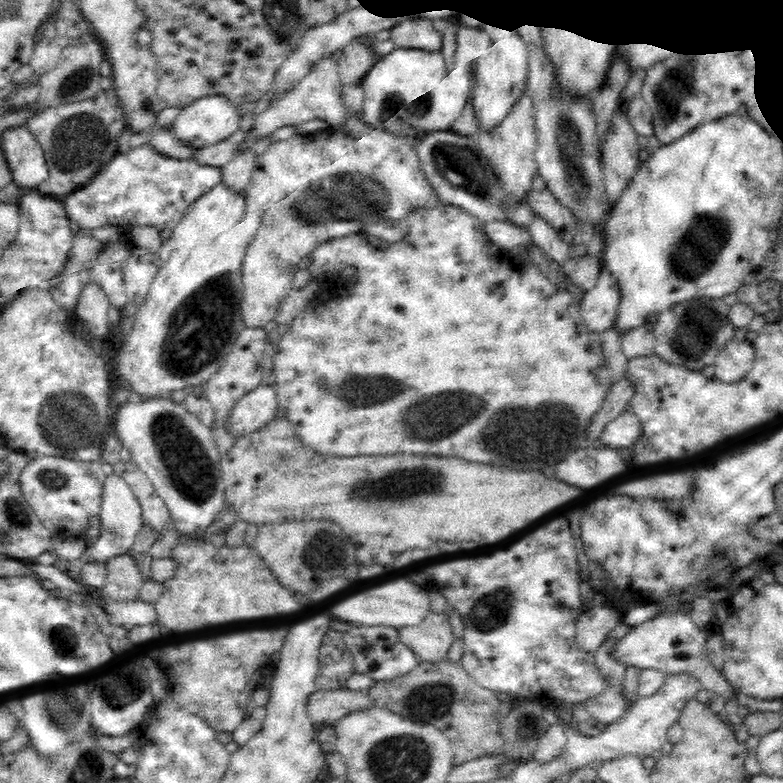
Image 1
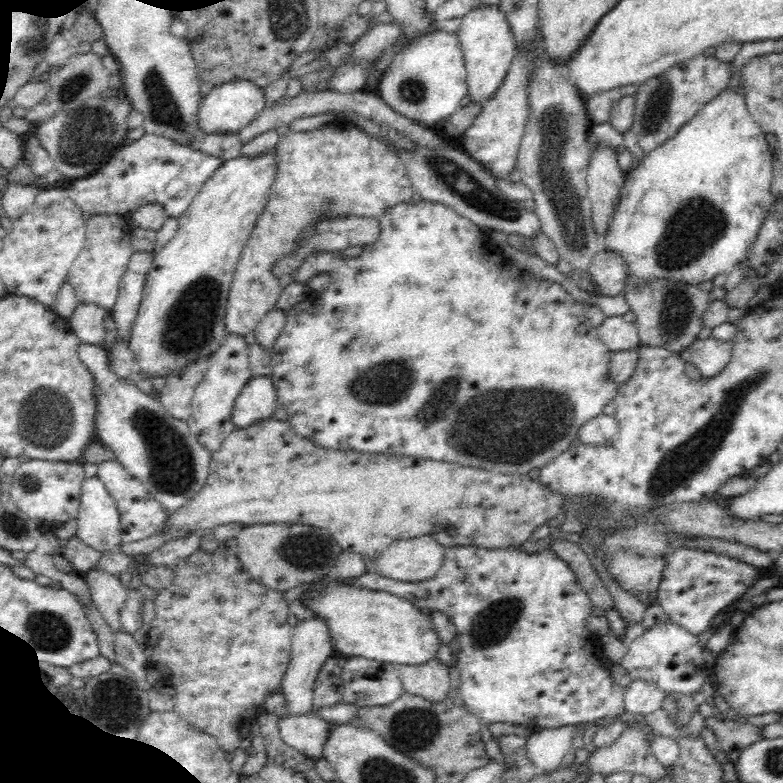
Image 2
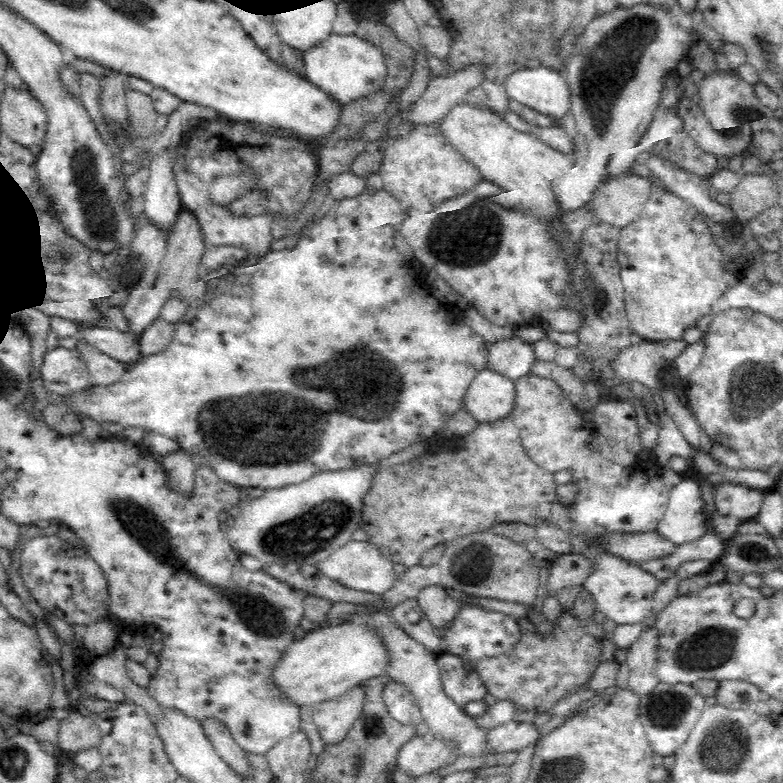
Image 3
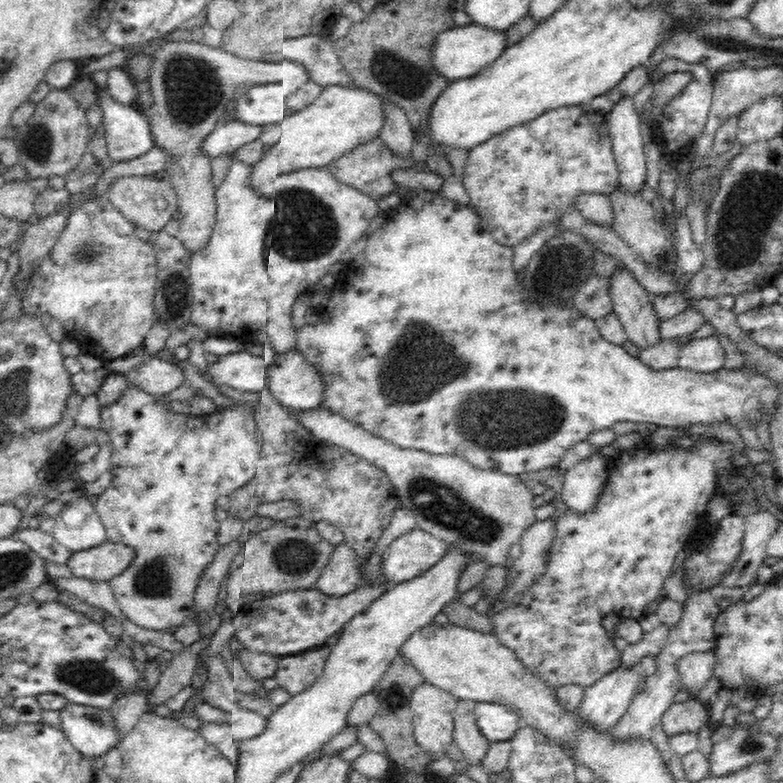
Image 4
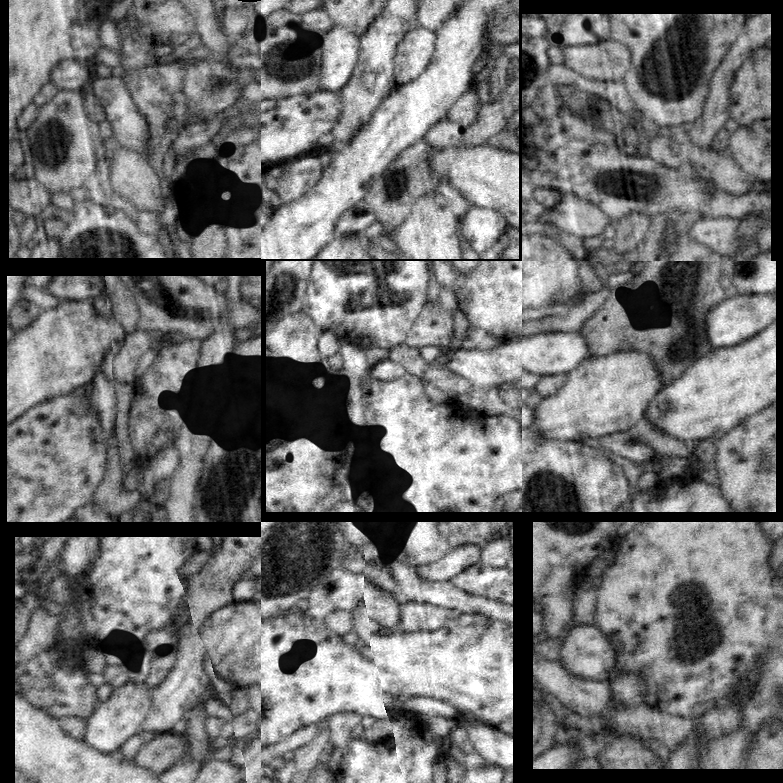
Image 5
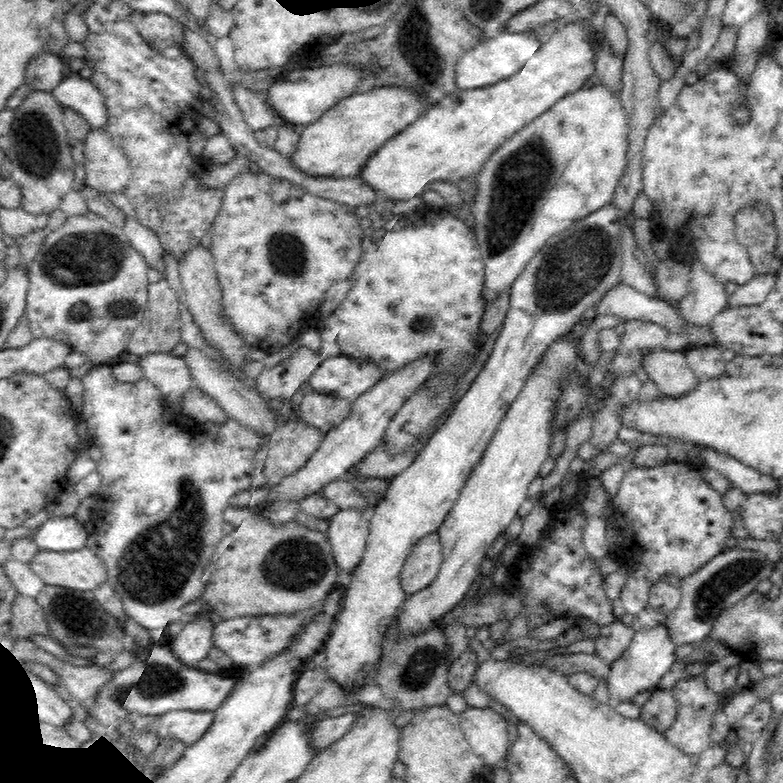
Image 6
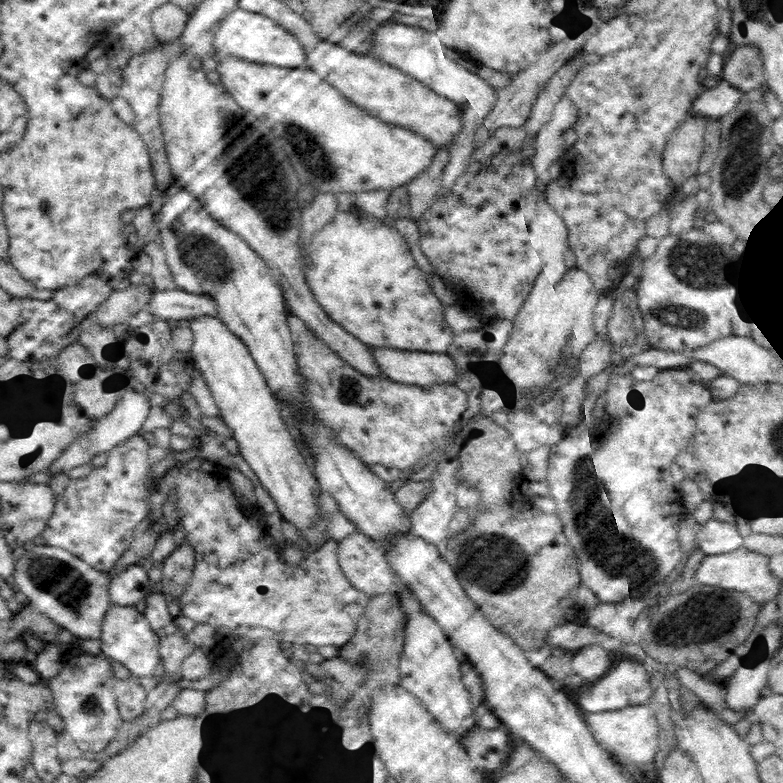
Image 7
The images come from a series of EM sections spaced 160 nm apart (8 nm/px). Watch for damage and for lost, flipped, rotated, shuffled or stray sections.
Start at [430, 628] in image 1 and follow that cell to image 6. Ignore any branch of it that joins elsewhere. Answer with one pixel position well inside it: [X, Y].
[443, 773]

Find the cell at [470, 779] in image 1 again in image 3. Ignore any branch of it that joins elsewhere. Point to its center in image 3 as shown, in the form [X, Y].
[217, 733]

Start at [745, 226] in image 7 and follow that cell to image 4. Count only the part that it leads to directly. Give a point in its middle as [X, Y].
[51, 144]

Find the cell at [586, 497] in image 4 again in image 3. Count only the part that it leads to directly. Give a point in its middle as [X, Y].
[180, 473]

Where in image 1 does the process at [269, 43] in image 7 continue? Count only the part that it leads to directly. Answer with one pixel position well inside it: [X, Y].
[405, 95]

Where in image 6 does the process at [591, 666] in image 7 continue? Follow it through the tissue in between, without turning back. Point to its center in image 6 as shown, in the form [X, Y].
[194, 645]

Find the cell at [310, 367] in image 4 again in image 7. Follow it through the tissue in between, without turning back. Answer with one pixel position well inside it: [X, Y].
[421, 369]

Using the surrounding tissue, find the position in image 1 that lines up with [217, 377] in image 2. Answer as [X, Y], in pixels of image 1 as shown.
[231, 378]

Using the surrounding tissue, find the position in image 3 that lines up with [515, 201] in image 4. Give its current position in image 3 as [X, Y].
[280, 209]

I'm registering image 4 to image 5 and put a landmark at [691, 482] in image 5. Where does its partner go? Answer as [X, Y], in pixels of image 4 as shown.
[436, 207]

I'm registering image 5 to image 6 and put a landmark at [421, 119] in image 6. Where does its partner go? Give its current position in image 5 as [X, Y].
[684, 373]

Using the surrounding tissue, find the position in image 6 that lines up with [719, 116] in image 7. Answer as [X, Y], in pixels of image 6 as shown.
[60, 114]

